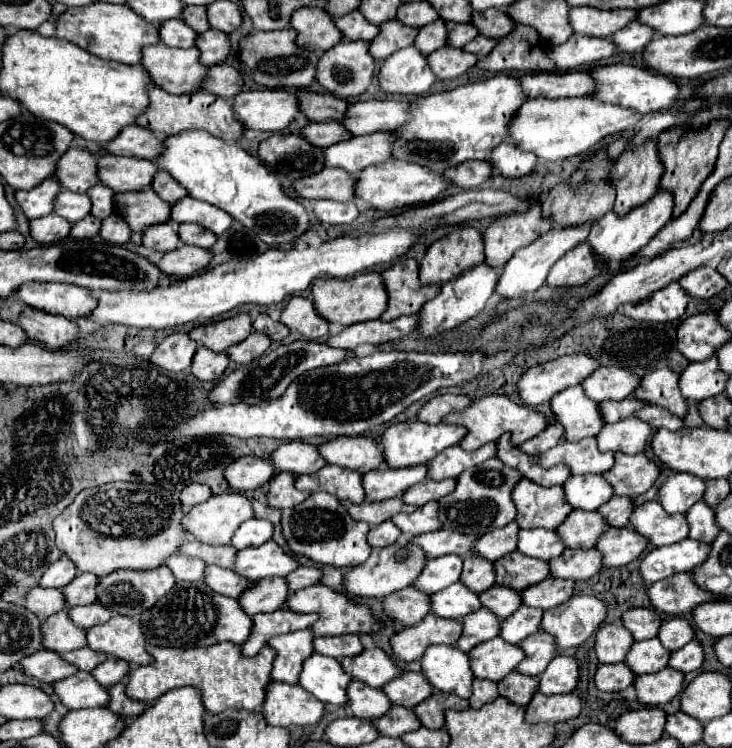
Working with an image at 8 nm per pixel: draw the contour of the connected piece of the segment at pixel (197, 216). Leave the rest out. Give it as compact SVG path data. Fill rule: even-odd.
M190 196L182 198L178 204L172 206L172 220L174 222L196 222L214 232L216 236L224 234L232 226L232 216L212 204L194 200Z

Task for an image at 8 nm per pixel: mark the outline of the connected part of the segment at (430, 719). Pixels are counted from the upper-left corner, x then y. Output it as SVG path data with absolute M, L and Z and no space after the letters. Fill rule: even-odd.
M436 692L434 696L430 696L422 704L418 704L414 708L414 712L416 712L418 720L422 722L422 726L426 726L430 730L438 730L438 728L444 728L444 712L448 708L468 710L470 706L468 706L468 700L462 700L460 696Z

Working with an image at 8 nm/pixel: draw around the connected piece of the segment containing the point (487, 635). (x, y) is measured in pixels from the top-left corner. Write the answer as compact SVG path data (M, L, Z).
M480 608L478 612L468 614L462 624L464 630L456 646L464 652L470 652L476 644L496 638L500 634L500 618L494 616L494 612L490 612L488 608Z

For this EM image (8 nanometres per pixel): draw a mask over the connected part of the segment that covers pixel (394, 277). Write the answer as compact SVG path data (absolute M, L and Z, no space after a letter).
M402 258L384 270L382 282L388 294L388 308L380 316L384 322L404 314L418 314L418 310L440 292L438 284L426 286L418 280L418 262L412 258Z

